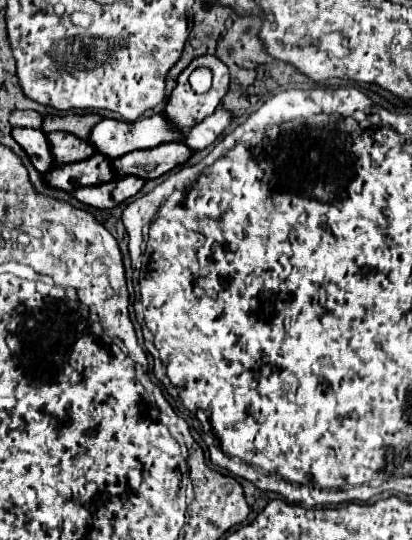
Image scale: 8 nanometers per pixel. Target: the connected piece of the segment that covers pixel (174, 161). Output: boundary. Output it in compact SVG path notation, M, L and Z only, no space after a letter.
M173 141L173 143L157 145L153 149L133 151L133 153L127 153L125 157L113 159L113 169L115 169L117 177L137 175L143 179L155 179L155 177L161 177L163 173L183 165L191 155L193 153L189 153L189 149L185 149L185 145L181 145L179 141Z

